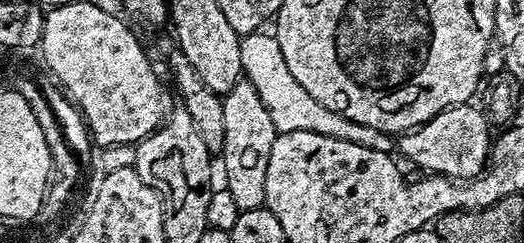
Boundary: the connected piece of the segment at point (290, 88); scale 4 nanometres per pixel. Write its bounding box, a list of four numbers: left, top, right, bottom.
[241,33,394,152]

